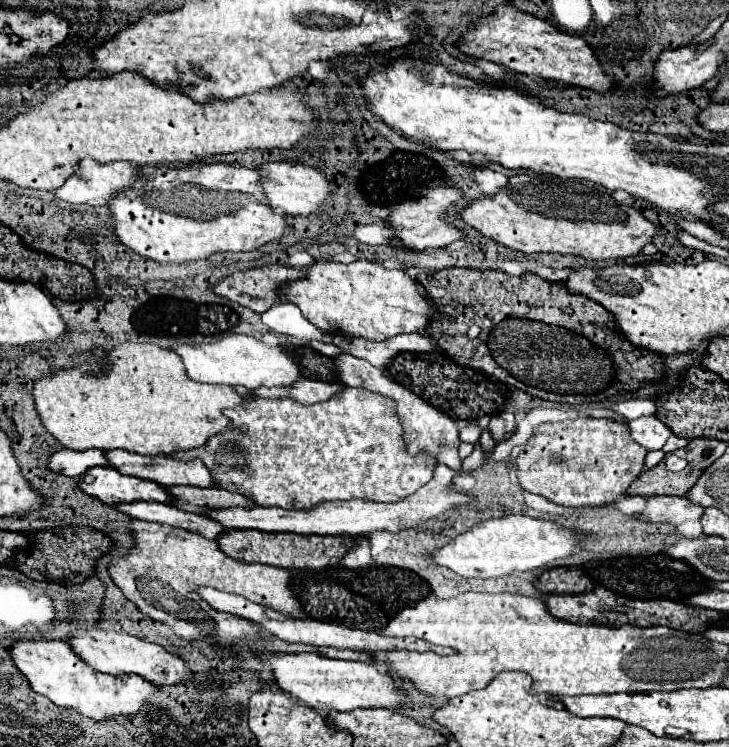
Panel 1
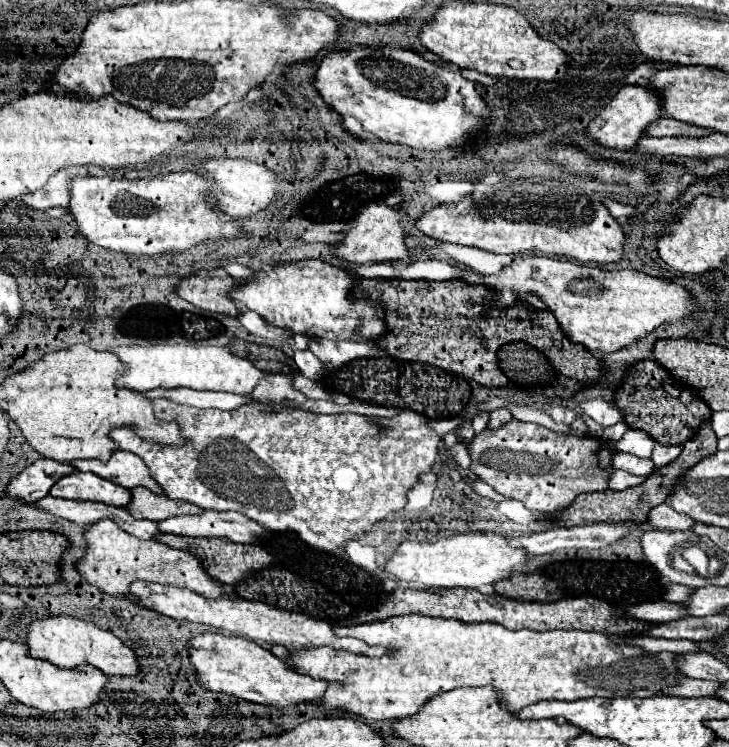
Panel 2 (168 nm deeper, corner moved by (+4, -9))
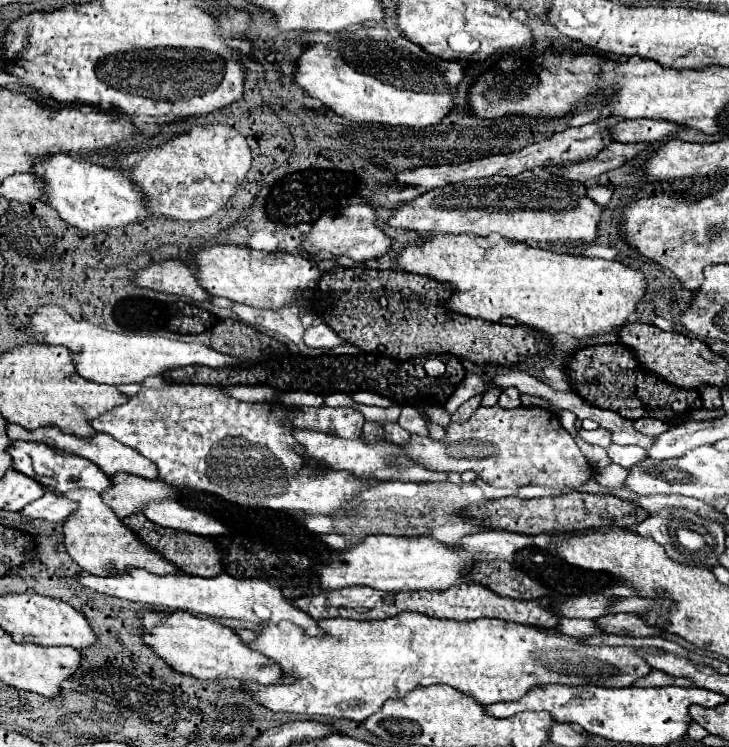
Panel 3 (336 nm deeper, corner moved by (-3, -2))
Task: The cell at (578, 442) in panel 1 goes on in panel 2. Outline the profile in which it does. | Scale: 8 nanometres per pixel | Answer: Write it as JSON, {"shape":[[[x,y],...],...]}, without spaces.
{"shape":[[[511,420],[497,432],[485,430],[469,442],[473,458],[471,472],[483,478],[505,498],[521,500],[529,510],[555,514],[571,506],[579,494],[605,492],[613,474],[613,454],[609,442],[595,436],[565,436],[539,424]]]}

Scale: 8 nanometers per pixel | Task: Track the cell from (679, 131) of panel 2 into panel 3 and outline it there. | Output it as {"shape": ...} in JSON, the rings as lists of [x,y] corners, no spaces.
{"shape":[[[632,119],[632,121],[618,121],[608,131],[610,131],[610,139],[618,143],[654,143],[672,135],[678,129],[680,125],[670,121]]]}

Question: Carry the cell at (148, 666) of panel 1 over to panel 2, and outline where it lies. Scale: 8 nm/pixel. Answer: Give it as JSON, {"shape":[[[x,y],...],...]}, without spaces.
{"shape":[[[49,616],[43,620],[35,620],[27,632],[25,632],[29,654],[33,658],[41,658],[47,662],[53,662],[61,668],[77,668],[83,664],[95,666],[107,676],[133,676],[139,674],[137,666],[137,654],[129,646],[125,646],[121,640],[117,640],[111,632],[99,630],[91,622],[83,622],[79,618],[71,616]]]}

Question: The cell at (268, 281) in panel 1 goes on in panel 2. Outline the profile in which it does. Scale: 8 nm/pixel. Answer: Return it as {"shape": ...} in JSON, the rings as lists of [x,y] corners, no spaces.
{"shape":[[[213,268],[213,270],[201,270],[197,274],[191,274],[179,284],[177,292],[181,298],[195,304],[197,308],[237,316],[239,308],[237,302],[233,302],[231,292],[245,282],[247,280],[243,278],[229,276],[223,268]]]}

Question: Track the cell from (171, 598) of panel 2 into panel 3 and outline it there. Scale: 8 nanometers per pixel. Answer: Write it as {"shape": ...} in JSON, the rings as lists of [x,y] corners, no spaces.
{"shape":[[[128,569],[124,573],[108,573],[106,577],[98,577],[98,575],[90,575],[86,571],[80,571],[76,575],[78,583],[82,583],[84,587],[104,593],[104,595],[112,595],[118,599],[128,599],[128,601],[138,601],[144,605],[152,605],[152,607],[164,607],[168,611],[190,611],[194,615],[204,613],[208,617],[234,617],[234,619],[242,619],[242,621],[252,621],[252,623],[260,623],[264,625],[268,623],[278,623],[278,621],[292,621],[294,625],[302,627],[308,635],[316,635],[322,637],[324,631],[318,627],[318,623],[306,615],[304,611],[296,609],[292,605],[290,599],[286,599],[284,595],[280,595],[280,587],[270,585],[270,581],[264,579],[254,579],[254,577],[234,577],[226,571],[222,571],[216,577],[210,579],[202,579],[196,575],[186,575],[186,573],[168,573],[168,575],[154,575],[148,573],[144,569]]]}

